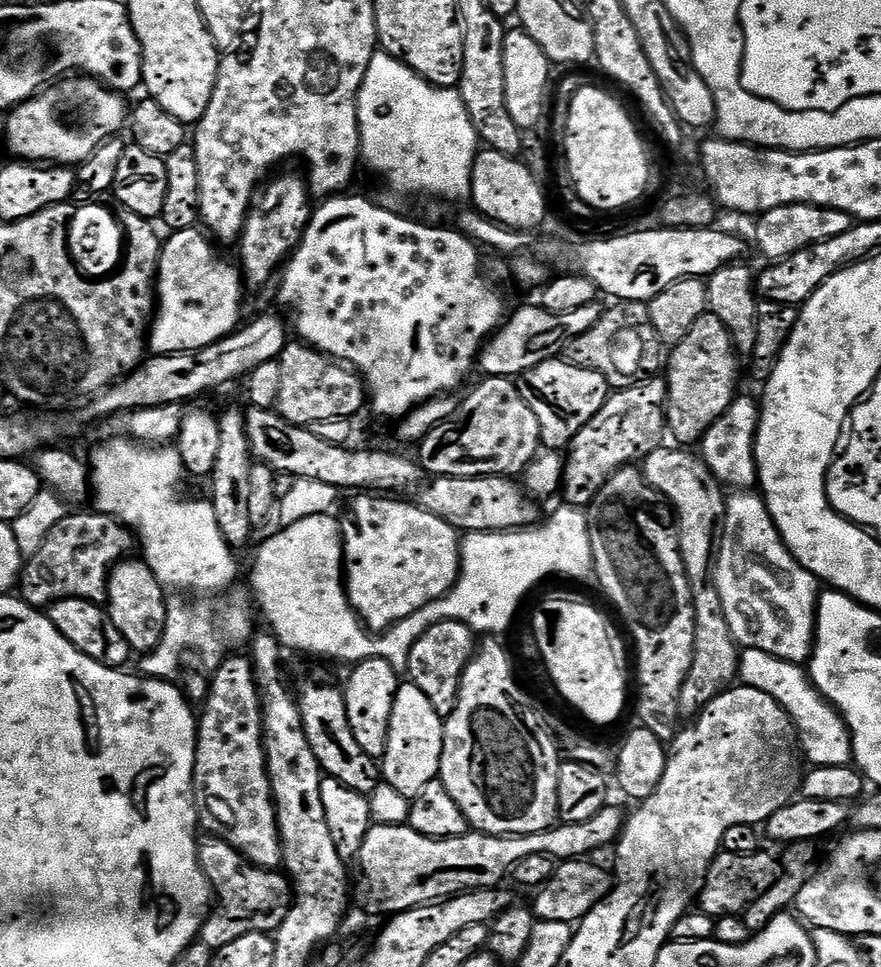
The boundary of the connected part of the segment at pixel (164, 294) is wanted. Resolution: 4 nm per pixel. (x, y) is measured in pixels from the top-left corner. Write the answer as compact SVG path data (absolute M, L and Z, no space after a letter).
M199 227L177 228L171 235L160 250L158 307L150 325L153 351L158 354L193 352L235 332L242 324L240 307L246 293L241 269L216 256L213 241Z

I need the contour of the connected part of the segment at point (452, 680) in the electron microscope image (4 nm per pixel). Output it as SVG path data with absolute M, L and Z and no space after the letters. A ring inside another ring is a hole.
M443 620L430 626L430 630L426 630L418 642L414 642L414 650L410 650L406 669L407 679L416 684L430 698L438 714L446 718L456 705L462 674L477 651L478 636L469 624L462 620Z

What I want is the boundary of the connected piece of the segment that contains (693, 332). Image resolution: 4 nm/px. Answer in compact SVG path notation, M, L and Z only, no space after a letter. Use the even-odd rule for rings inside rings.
M709 310L702 318L698 318L698 322L694 322L694 326L690 326L690 334L674 345L666 360L667 431L676 439L673 441L684 446L696 446L703 441L710 426L722 418L724 411L738 395L736 379L740 376L740 363L741 357L722 318Z

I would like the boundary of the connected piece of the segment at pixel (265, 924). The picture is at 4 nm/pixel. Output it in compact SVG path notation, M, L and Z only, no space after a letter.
M223 835L203 837L198 844L198 858L214 893L214 907L200 932L199 943L215 950L246 934L275 933L294 903L294 889L283 871L252 864Z

